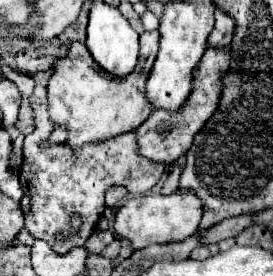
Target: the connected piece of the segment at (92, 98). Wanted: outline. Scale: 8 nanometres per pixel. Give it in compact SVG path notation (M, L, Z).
M143 32L140 34L140 53L138 64L128 78L114 80L112 76L104 74L102 68L94 62L88 48L80 42L72 42L68 54L58 60L48 78L48 116L54 126L66 126L68 138L66 146L74 152L86 144L102 142L126 132L136 130L152 112L150 102L144 96L144 84L152 70L152 64L158 54L158 40L160 32Z

